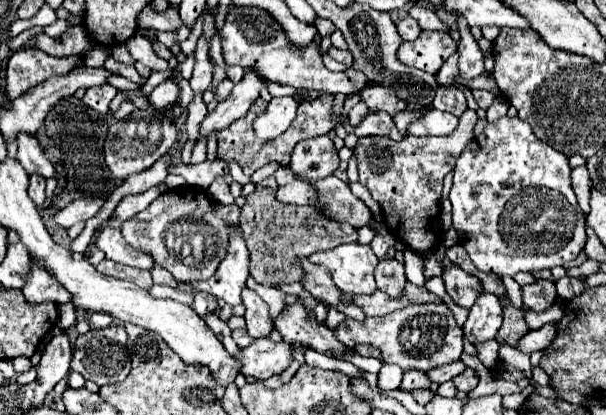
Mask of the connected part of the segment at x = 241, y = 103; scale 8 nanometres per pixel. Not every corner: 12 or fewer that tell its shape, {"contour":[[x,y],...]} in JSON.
{"contour":[[246,73],[200,123],[208,139],[248,113],[266,81]]}

